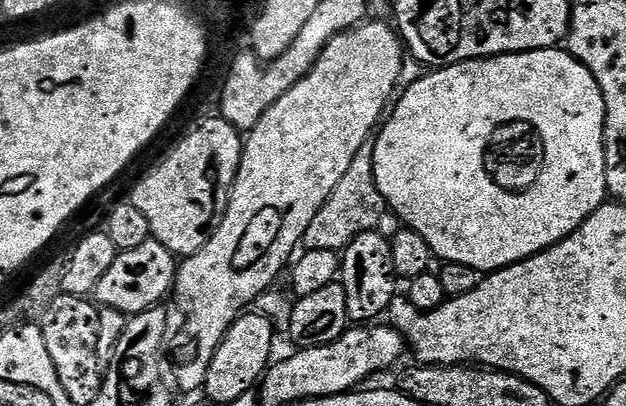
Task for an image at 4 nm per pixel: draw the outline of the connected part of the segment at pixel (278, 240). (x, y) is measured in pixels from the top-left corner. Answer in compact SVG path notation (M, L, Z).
M367 19L337 33L322 48L322 54L309 73L267 111L254 129L249 130L225 213L221 214L208 243L204 243L196 255L185 258L174 277L172 301L178 304L183 317L182 326L175 331L174 338L172 333L168 341L169 348L171 345L179 349L178 366L174 369L175 386L198 390L205 386L212 355L230 329L230 324L277 282L274 280L281 275L282 268L284 273L288 262L295 256L294 248L302 245L308 223L316 219L316 211L320 211L328 195L332 195L336 183L344 179L344 171L348 171L352 159L356 159L356 151L360 151L360 147L367 144L379 128L395 96L403 58L404 42L393 24Z

